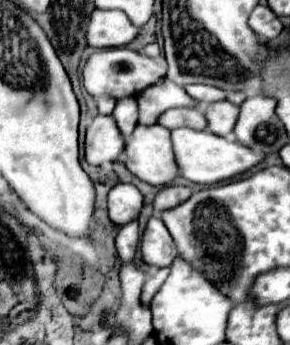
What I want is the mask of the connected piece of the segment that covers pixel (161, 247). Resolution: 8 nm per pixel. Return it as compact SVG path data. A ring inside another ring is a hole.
M152 217L148 221L140 251L142 251L142 261L148 265L154 265L154 267L170 267L174 257L178 257L174 239L170 237L162 219Z

